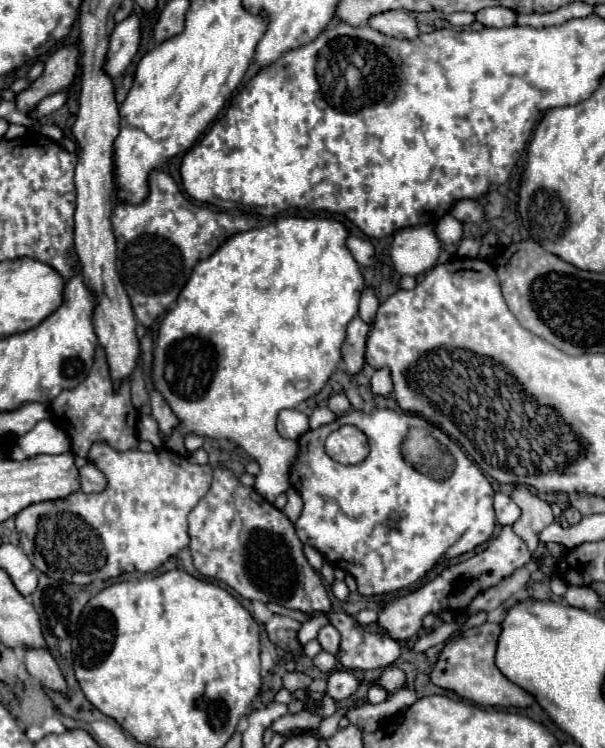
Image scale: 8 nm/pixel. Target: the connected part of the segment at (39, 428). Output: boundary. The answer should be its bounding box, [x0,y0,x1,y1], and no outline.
[9,420,71,460]

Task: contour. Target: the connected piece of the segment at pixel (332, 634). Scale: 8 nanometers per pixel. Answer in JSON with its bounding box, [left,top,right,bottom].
[317,624,341,654]

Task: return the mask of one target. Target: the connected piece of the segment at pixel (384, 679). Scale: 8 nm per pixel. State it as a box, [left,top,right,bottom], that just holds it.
[377,666,405,694]

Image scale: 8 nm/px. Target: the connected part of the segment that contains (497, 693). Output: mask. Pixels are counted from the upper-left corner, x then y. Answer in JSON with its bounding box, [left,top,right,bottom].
[431,622,535,708]

